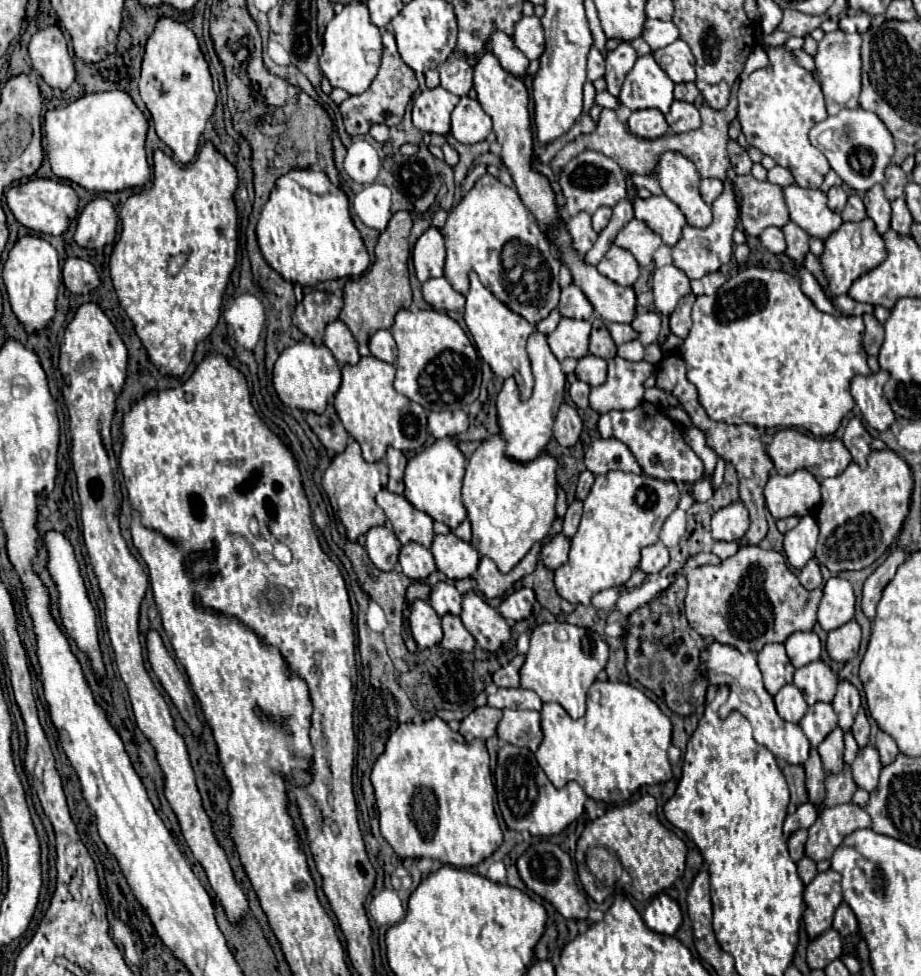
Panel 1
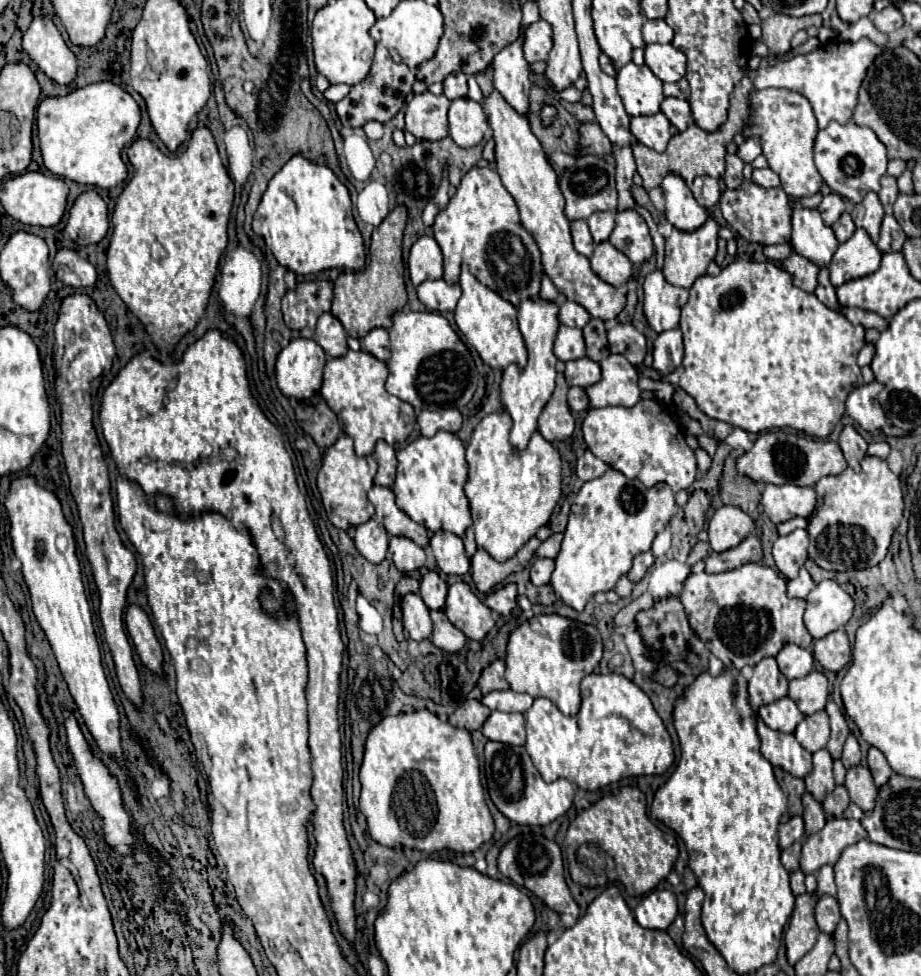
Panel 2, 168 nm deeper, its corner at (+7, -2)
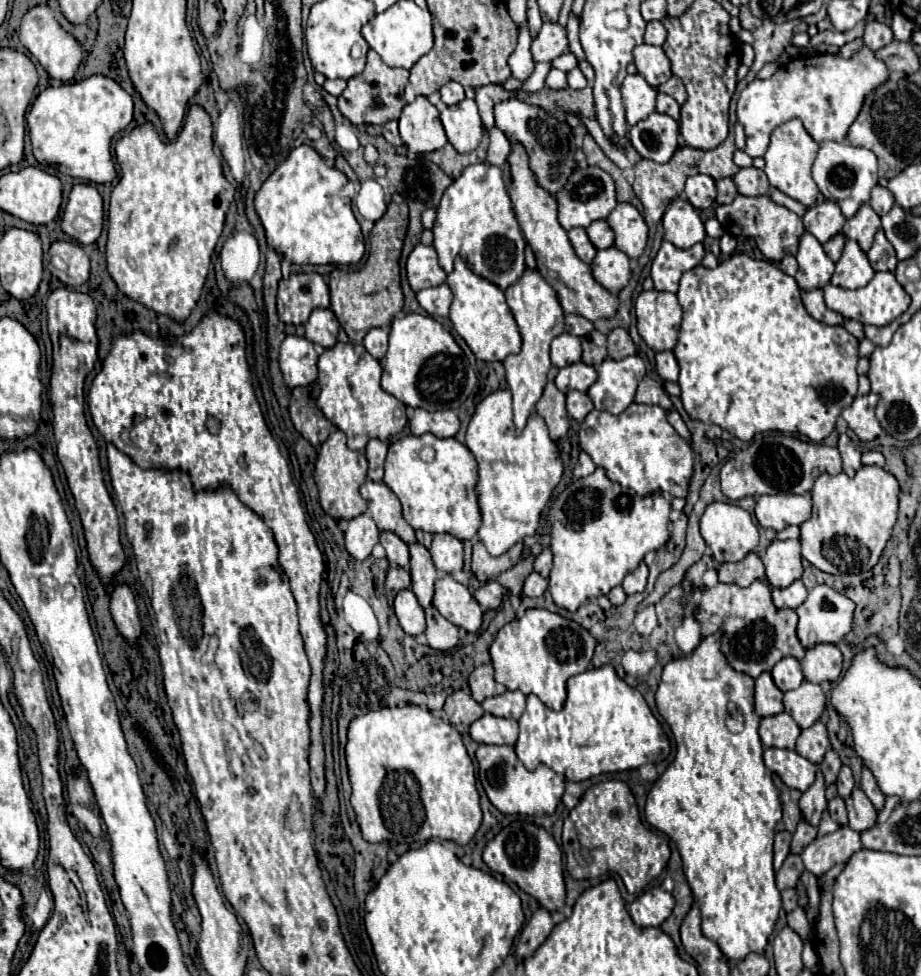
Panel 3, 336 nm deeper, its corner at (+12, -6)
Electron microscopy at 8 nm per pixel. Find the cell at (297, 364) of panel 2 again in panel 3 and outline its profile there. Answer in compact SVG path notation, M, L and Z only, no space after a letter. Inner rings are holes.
M286 336L280 346L280 370L288 388L308 386L316 380L318 354L314 344L300 336Z

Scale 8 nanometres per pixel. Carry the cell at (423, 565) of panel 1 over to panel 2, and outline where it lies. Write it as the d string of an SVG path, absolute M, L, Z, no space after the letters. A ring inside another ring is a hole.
M391 536L389 540L389 552L393 554L395 566L409 574L425 566L425 552L421 546L413 544L413 540L403 538L403 536Z

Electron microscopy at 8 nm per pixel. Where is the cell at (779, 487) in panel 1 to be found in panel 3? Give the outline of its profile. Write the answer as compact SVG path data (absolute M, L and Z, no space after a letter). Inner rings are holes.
M764 494L756 500L756 518L762 528L784 530L790 524L802 524L812 512L810 494Z

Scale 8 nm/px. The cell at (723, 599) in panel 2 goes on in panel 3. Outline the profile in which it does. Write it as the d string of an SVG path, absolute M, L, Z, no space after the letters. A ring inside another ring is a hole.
M756 580L746 588L738 584L718 582L712 588L702 588L700 600L694 606L694 618L700 624L702 638L722 632L720 648L728 664L734 670L744 672L752 678L756 678L762 672L770 672L772 666L784 656L794 656L802 660L806 652L796 636L796 610L776 608L770 592L772 588L762 580Z

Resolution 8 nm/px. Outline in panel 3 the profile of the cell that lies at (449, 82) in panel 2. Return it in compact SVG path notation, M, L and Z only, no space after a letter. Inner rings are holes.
M448 82L448 84L444 84L442 88L440 88L440 94L442 94L442 102L444 104L458 104L458 102L462 102L464 100L464 88L458 84L458 82Z

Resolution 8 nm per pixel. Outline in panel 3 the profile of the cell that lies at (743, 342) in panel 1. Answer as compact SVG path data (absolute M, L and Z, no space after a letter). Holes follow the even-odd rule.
M734 254L730 260L718 264L714 270L696 266L696 268L684 272L684 276L680 280L680 290L676 292L676 296L684 310L684 316L682 316L682 326L680 326L680 334L678 334L678 344L674 348L674 356L680 366L680 378L678 378L678 384L682 388L680 400L684 404L684 410L690 414L690 418L700 420L700 422L710 420L740 440L750 440L754 434L768 432L768 430L802 434L802 436L810 438L812 442L822 442L826 436L832 434L836 418L854 400L856 390L858 390L858 374L856 374L858 338L852 336L844 326L830 326L830 324L818 322L812 316L808 316L808 312L800 300L800 288L792 276L784 274L778 266L774 266L766 260L752 260L746 254Z

